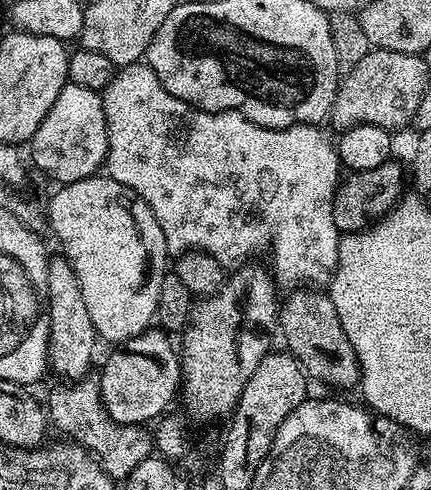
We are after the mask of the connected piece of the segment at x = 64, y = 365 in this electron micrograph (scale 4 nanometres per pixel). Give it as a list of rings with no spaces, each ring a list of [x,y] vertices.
[[[61,255],[51,256],[48,260],[48,319],[50,320],[50,356],[48,365],[67,382],[83,380],[94,361],[94,341],[96,334],[92,327],[92,319],[88,315],[88,306],[84,303],[84,295],[80,283],[76,279],[76,271],[72,271],[72,263]]]

